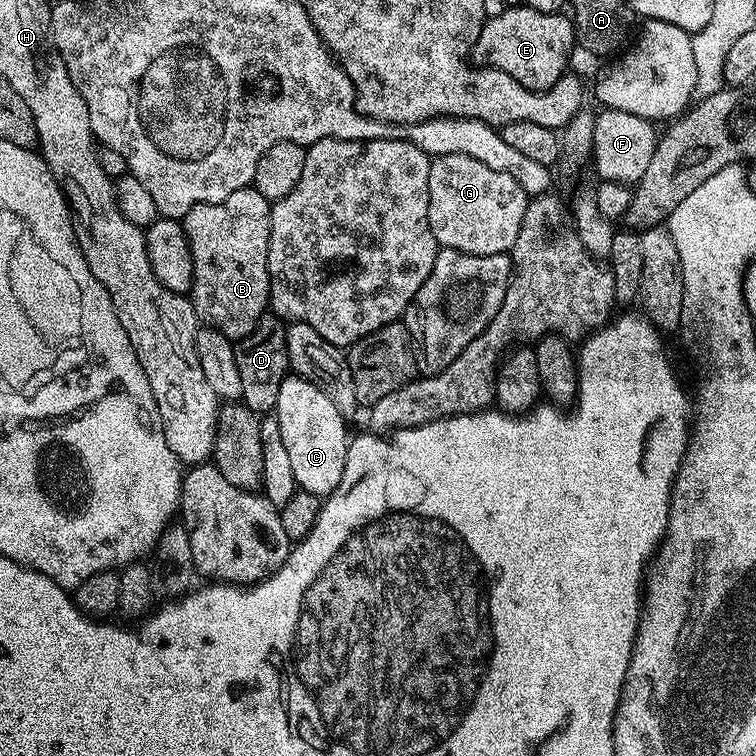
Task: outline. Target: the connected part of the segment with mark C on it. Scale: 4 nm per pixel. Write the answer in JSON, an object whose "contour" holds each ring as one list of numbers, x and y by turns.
{"contour":[[289,374,278,386,278,402,274,409,278,418,278,430,282,430,282,443,294,469,297,489,318,497,325,497,336,489,346,464,346,450,350,431,344,425,345,413,330,402,327,394,305,376]]}

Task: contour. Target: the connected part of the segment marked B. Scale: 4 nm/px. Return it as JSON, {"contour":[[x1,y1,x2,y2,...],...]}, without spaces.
{"contour":[[255,186,234,190,230,198,217,204,196,204,183,218,184,233,194,262,194,282,190,299,196,315,209,328,216,328,223,336,239,342,256,329,261,316,269,307,268,298,268,243,272,204]]}

